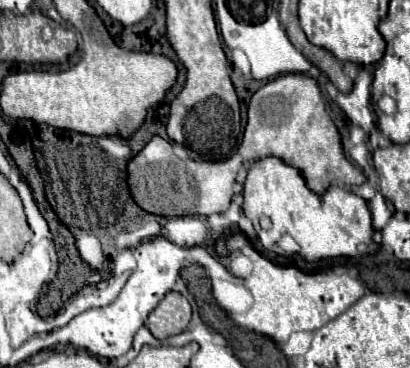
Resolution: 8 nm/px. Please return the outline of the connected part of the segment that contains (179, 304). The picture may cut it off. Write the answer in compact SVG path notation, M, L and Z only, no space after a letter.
M168 292L166 298L158 304L158 308L148 316L146 326L150 328L154 338L166 340L170 336L184 332L190 318L192 318L190 302L178 292Z

